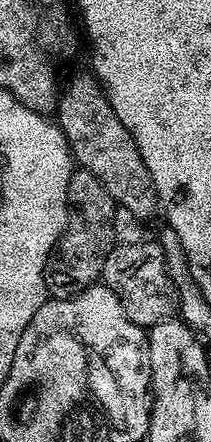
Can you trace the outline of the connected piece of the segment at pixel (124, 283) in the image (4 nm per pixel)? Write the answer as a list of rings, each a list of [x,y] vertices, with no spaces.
[[[144,241],[137,245],[118,244],[105,261],[101,279],[121,301],[129,321],[139,327],[150,329],[176,310],[175,287],[167,272],[163,246],[157,241]]]

